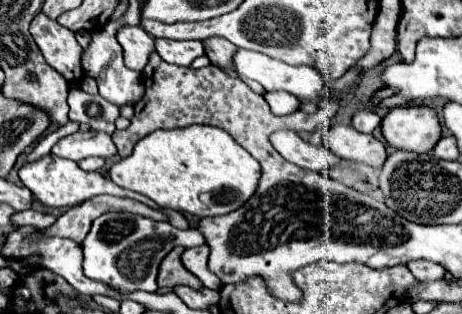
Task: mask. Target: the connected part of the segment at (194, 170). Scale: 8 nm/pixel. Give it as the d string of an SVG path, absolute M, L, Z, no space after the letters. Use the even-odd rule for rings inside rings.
M189 125L183 129L159 129L149 133L135 145L129 157L111 165L109 173L115 185L137 191L153 199L159 207L211 217L241 207L257 189L261 167L225 129ZM201 193L213 193L215 200Z

